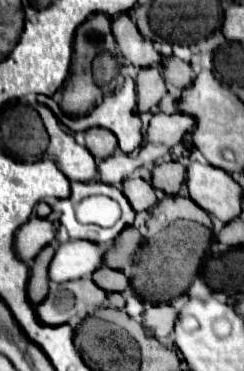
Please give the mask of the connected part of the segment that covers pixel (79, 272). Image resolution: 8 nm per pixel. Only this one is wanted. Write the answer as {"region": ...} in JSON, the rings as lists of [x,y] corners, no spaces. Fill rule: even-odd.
{"region":[[[68,241],[56,249],[48,277],[54,283],[64,283],[80,277],[90,277],[102,265],[102,249],[90,241]]]}

